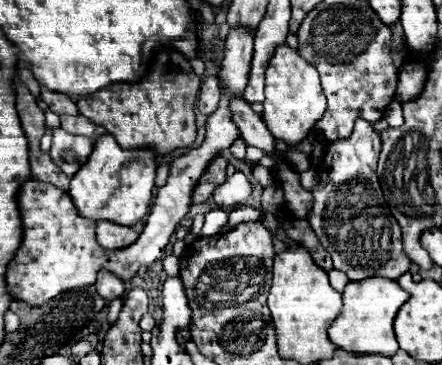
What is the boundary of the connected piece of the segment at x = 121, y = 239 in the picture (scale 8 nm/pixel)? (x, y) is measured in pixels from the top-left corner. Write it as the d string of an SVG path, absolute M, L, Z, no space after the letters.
M100 221L96 229L96 237L98 237L98 243L106 249L120 249L134 243L138 233L132 227L116 225L112 221Z

